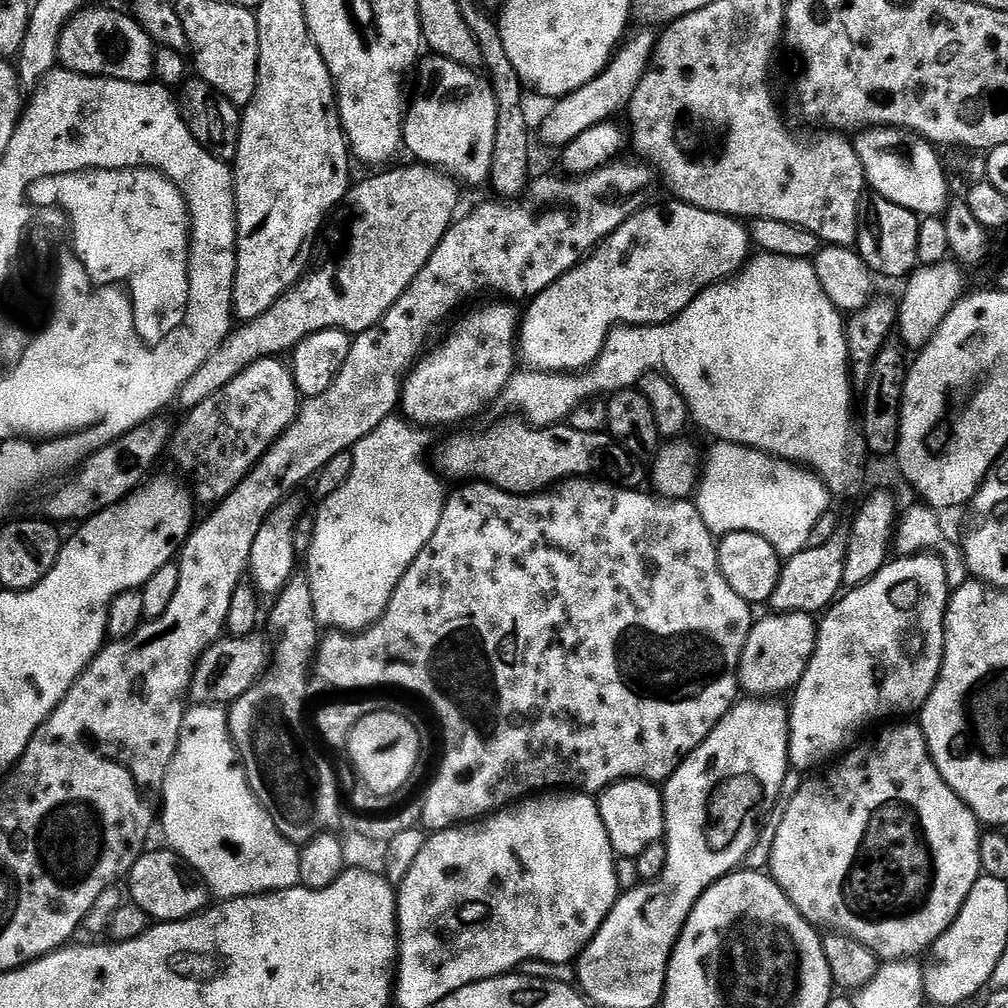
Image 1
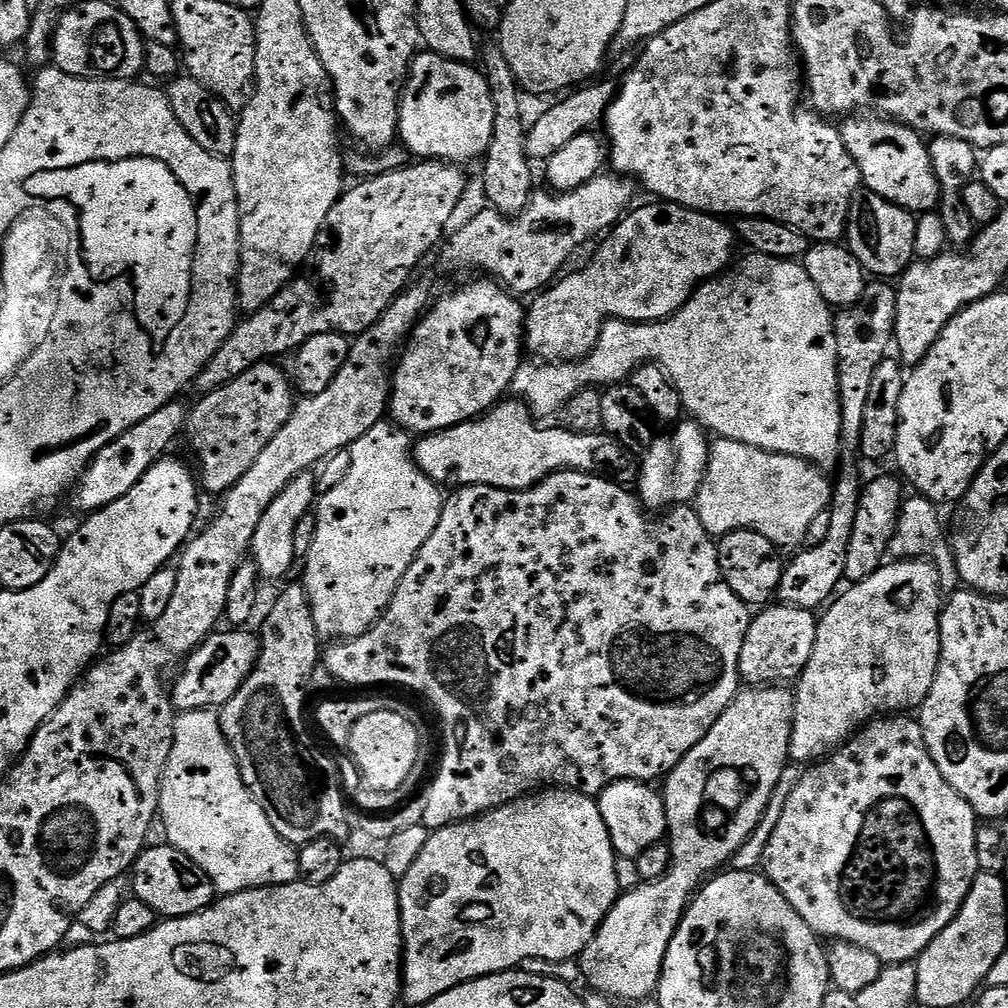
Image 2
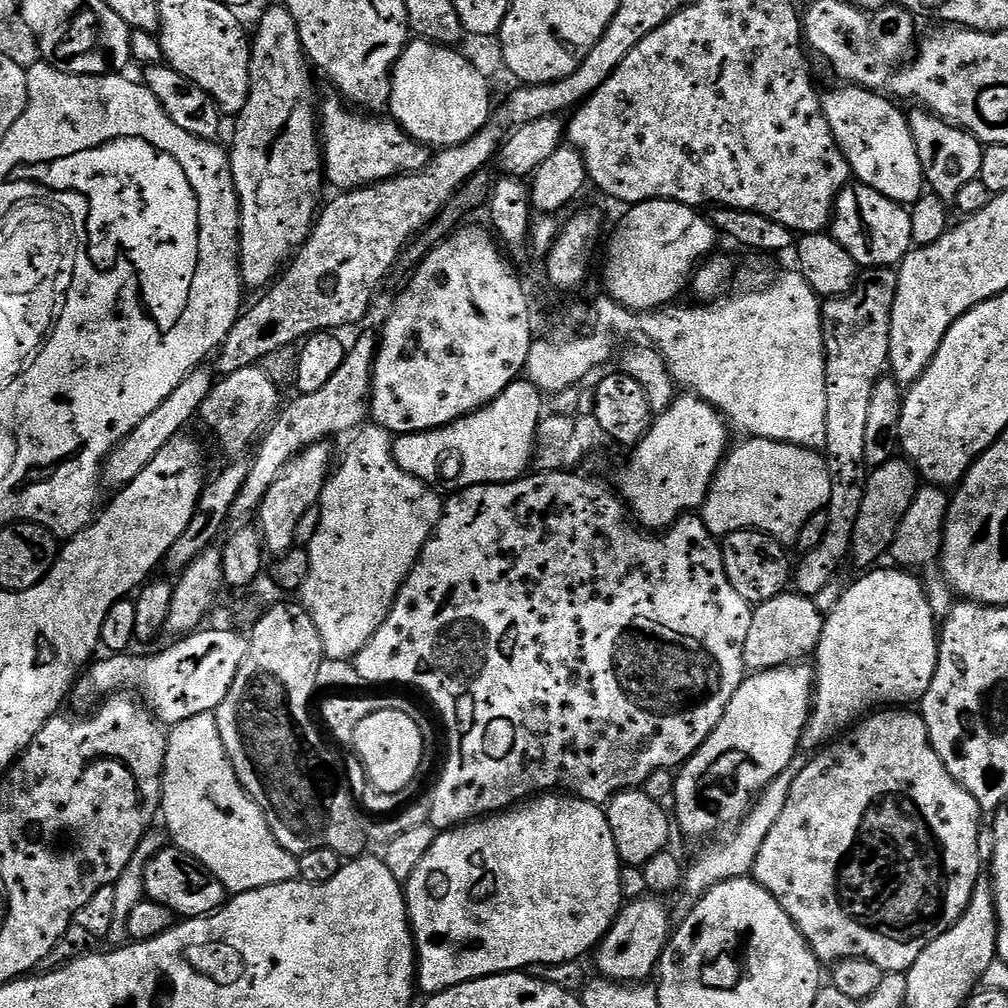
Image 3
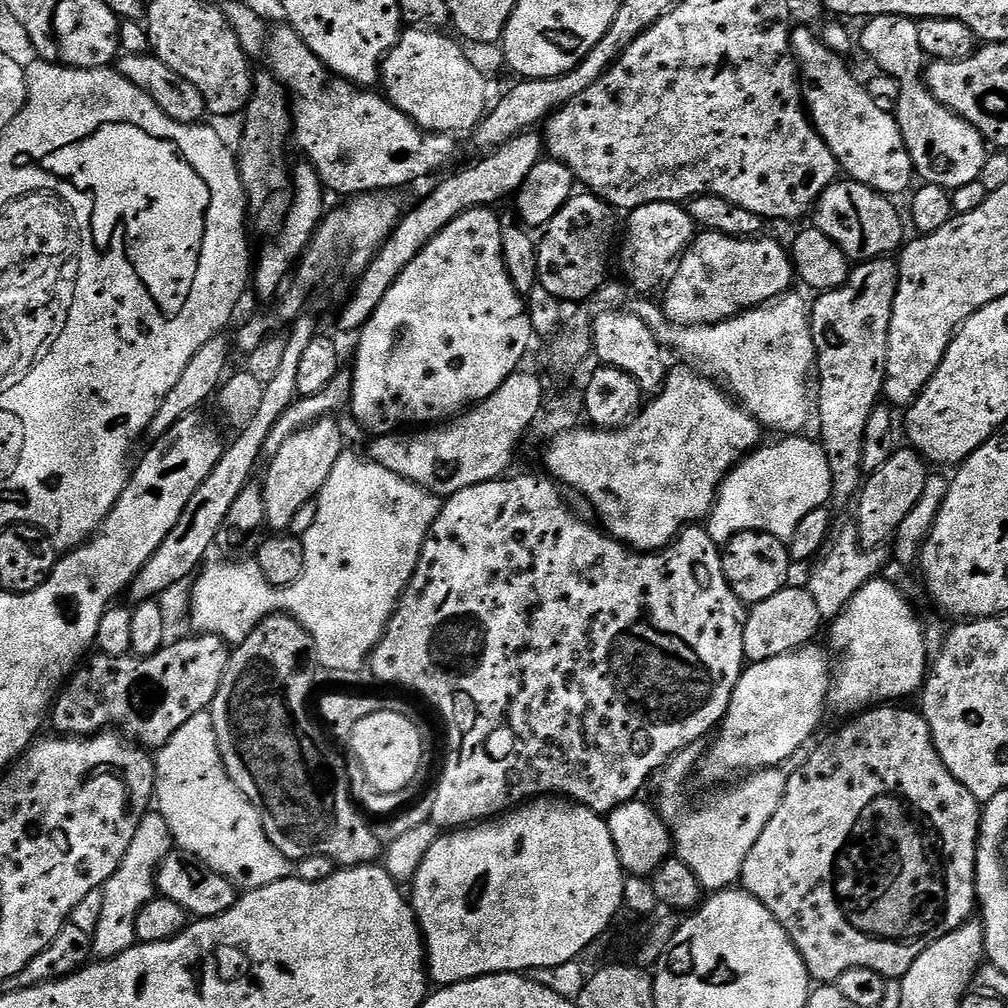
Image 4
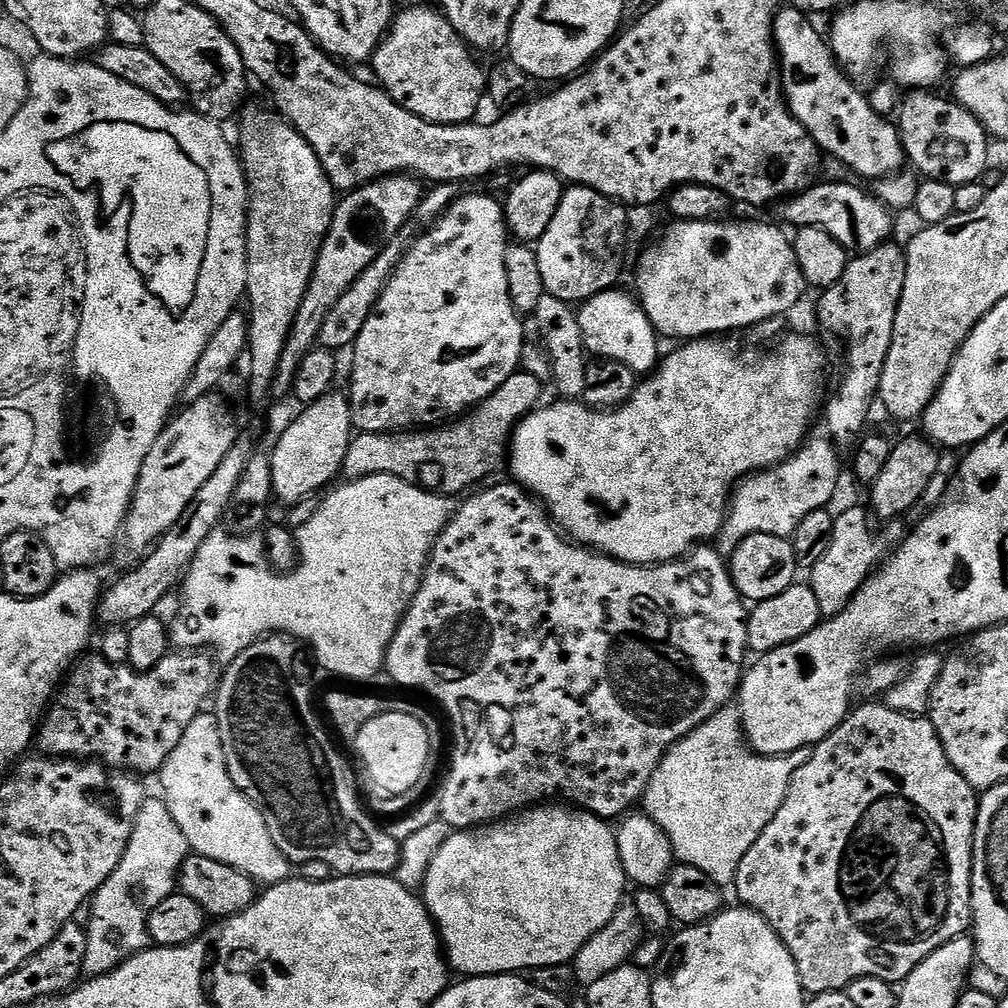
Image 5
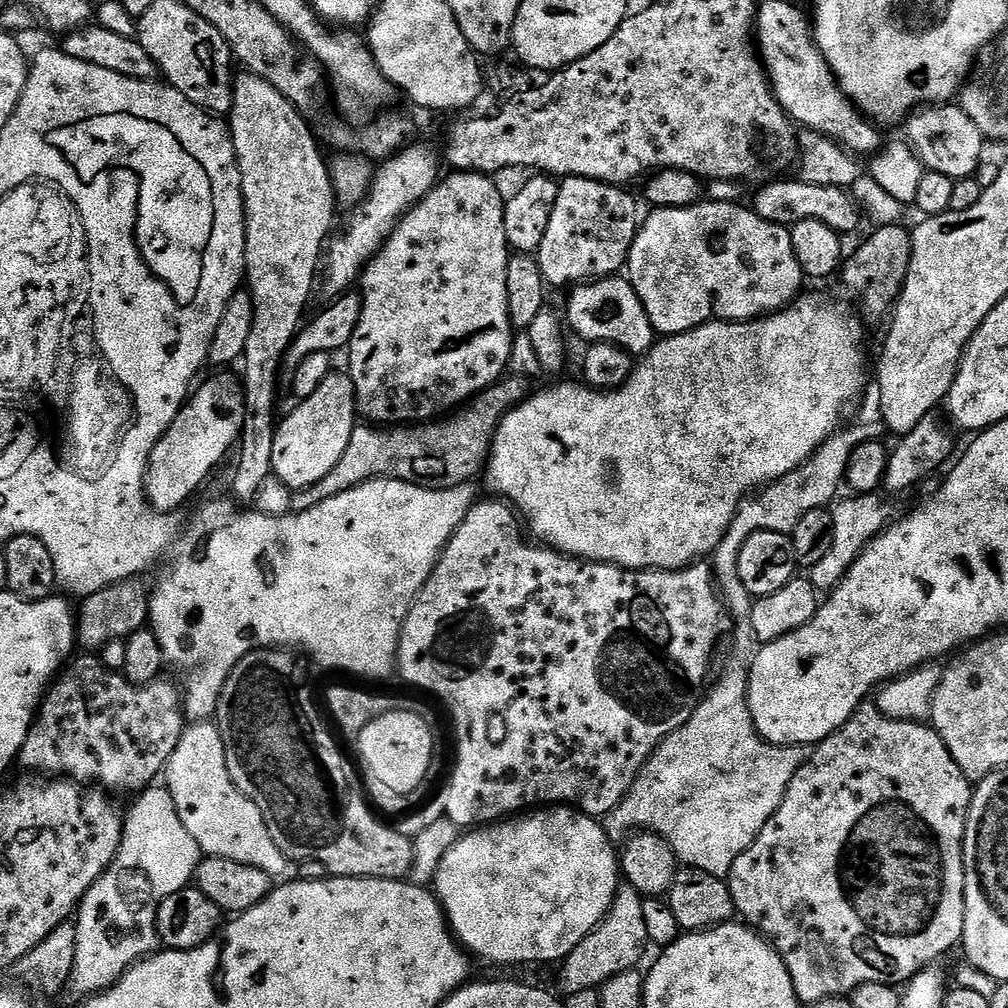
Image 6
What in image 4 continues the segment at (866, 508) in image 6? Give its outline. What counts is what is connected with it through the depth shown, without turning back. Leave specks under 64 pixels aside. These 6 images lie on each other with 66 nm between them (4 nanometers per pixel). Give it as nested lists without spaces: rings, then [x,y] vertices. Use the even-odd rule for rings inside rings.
[[[855,527],[844,528],[835,533],[830,547],[823,553],[822,559],[815,565],[812,577],[806,581],[809,594],[818,605],[821,621],[831,622],[843,612],[844,608],[871,580],[881,575],[880,567],[884,564],[884,552],[880,550],[866,550],[860,545],[860,533]]]

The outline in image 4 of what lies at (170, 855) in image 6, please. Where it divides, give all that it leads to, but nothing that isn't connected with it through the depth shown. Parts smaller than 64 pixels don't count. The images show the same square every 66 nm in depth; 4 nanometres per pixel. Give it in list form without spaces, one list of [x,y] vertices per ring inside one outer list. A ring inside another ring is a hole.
[[[158,812],[145,815],[126,852],[126,858],[103,886],[102,916],[92,939],[93,953],[99,959],[112,959],[135,945],[137,916],[146,902],[155,899],[156,870],[173,848],[174,841],[166,820]]]

